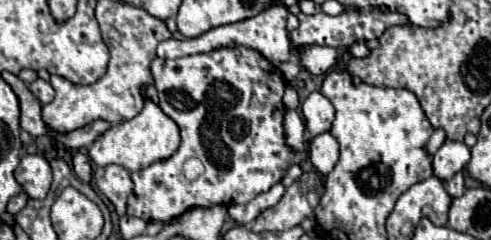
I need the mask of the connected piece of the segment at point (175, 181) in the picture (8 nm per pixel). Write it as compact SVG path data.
M237 45L181 59L157 57L151 61L151 73L159 93L159 107L181 129L181 145L169 159L131 173L135 187L127 199L127 215L143 221L167 221L193 207L249 203L283 179L293 163L293 153L283 139L283 93L287 83L269 59L255 49Z

